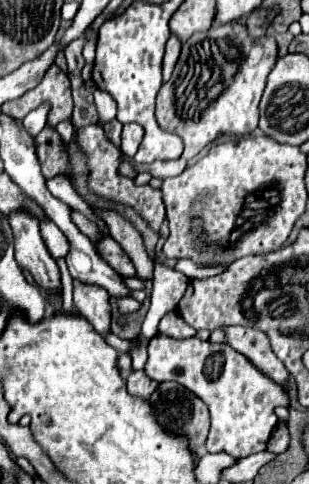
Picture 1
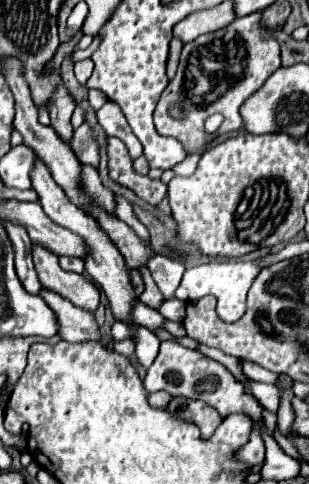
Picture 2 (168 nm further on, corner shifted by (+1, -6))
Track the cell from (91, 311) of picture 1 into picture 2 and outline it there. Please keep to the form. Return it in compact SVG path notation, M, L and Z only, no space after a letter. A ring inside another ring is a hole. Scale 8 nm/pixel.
M33 244L33 262L39 274L39 280L45 288L65 296L69 302L73 302L81 310L95 312L99 308L99 300L101 300L99 288L91 280L87 280L83 274L65 272L59 266L59 260L53 252L45 250L39 244Z

